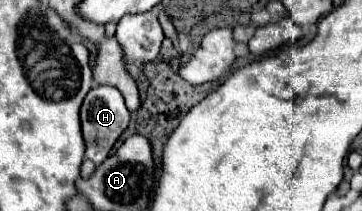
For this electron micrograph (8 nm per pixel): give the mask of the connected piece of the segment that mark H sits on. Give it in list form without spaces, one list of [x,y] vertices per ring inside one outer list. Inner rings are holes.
[[[94,86],[80,108],[80,122],[82,122],[82,136],[86,144],[86,158],[92,160],[94,164],[102,164],[102,160],[110,154],[114,142],[120,138],[120,134],[126,130],[130,122],[130,112],[124,104],[122,94],[118,88],[112,86]]]

